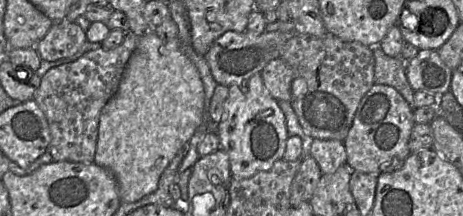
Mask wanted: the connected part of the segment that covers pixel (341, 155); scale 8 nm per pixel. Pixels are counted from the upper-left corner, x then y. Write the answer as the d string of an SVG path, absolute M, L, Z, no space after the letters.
M309 139L306 153L315 159L322 174L333 173L347 162L344 143L336 139Z

